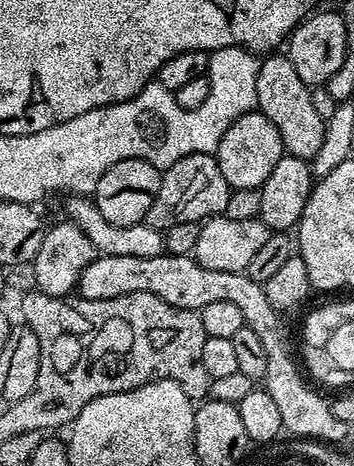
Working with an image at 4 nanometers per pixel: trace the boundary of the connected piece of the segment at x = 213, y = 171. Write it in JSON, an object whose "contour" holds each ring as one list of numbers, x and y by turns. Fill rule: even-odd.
{"contour":[[189,154,162,170,160,192,156,192,152,208,148,208,145,223,165,232,176,224,201,224,208,218,225,215,230,191,228,180,224,180,224,172,220,172,220,164,214,154]]}

